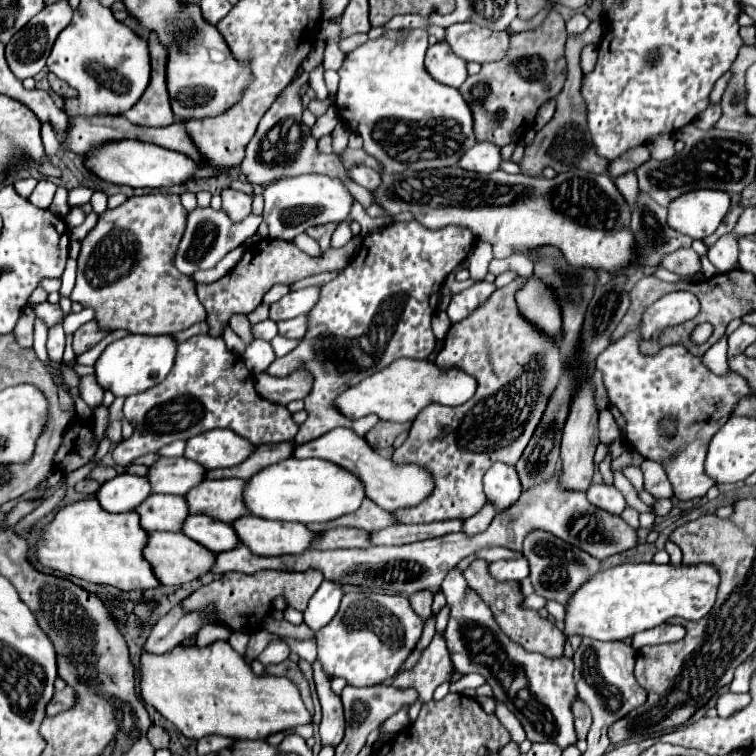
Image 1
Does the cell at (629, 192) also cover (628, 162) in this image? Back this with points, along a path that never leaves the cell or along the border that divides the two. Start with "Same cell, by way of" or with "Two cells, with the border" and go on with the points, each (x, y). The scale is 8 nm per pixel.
Two cells, with the border (613, 178), (620, 177), (620, 175), (624, 175), (624, 173), (635, 172)

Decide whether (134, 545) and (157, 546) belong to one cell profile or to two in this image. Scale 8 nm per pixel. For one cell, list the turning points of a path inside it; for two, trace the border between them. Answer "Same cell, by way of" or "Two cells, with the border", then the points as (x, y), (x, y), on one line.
Two cells, with the border (149, 534), (148, 544), (145, 546), (143, 554), (145, 560), (148, 560), (149, 564), (152, 565), (153, 572), (160, 580), (161, 586)

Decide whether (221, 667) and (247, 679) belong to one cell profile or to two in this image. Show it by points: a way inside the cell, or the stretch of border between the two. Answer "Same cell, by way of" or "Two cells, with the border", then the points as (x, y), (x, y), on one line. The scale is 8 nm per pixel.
Same cell, by way of (229, 681)

